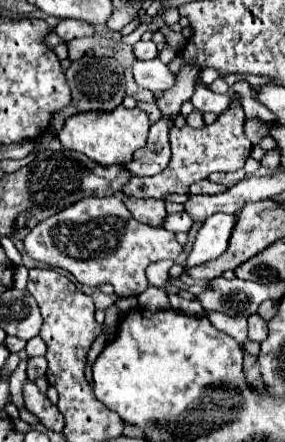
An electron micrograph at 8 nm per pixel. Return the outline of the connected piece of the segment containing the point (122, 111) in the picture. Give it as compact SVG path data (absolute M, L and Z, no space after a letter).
M119 105L113 111L101 111L101 113L89 111L89 113L79 113L69 117L57 137L65 149L79 151L89 159L93 159L95 163L121 165L121 163L129 163L133 157L133 151L145 145L147 133L149 133L147 113L139 107L125 109L123 105Z

